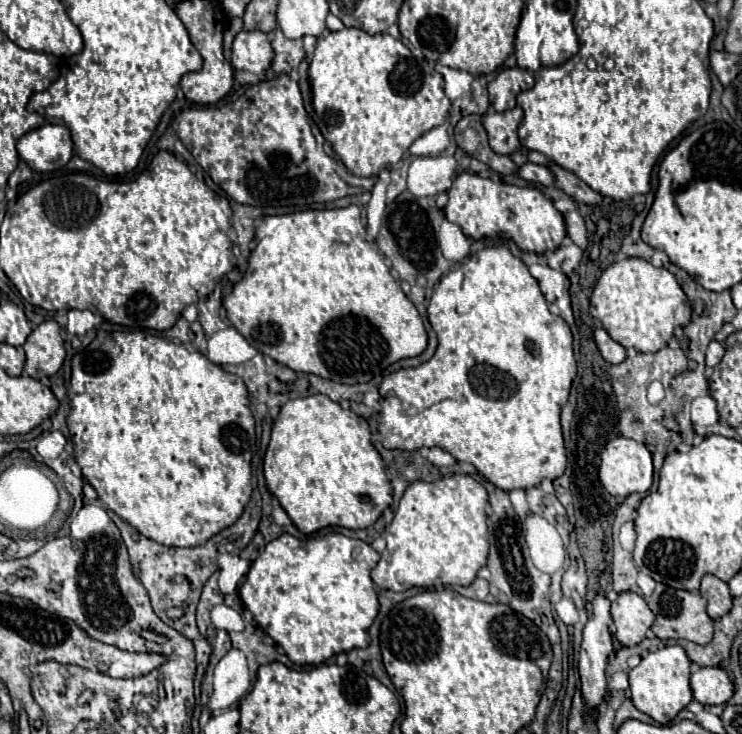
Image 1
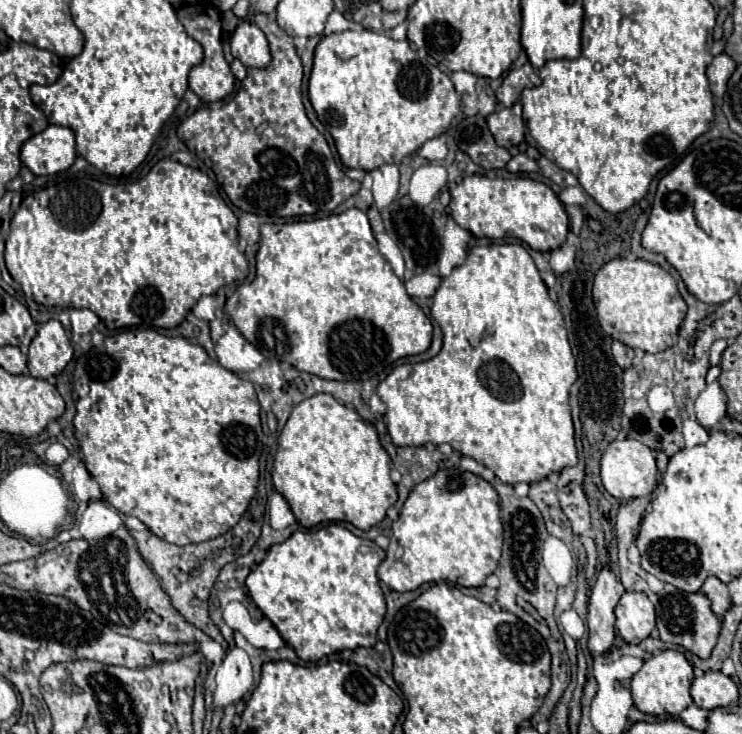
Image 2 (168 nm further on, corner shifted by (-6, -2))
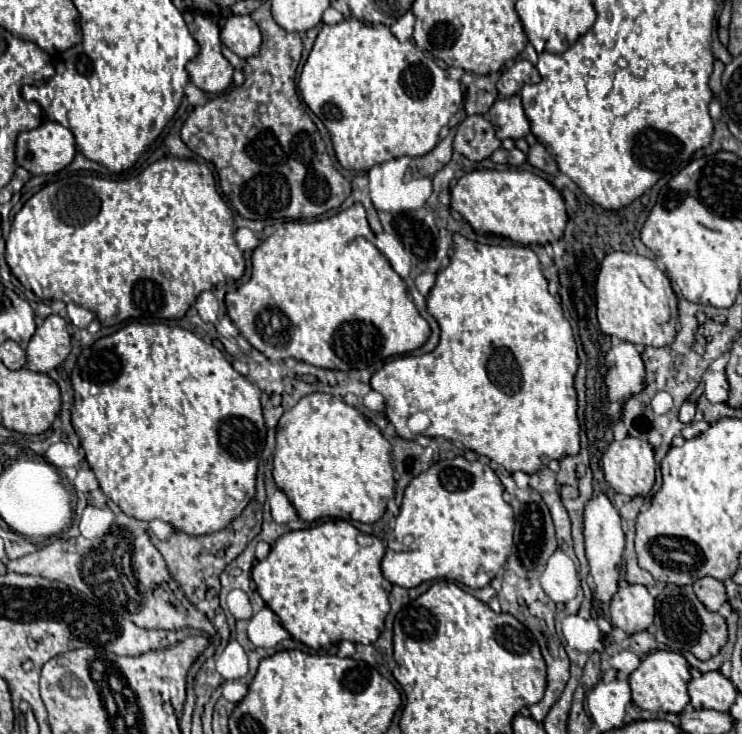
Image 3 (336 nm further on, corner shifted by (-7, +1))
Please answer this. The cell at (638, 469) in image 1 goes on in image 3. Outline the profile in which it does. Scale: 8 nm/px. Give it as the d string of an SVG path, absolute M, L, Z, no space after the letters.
M637 437L611 441L603 453L605 481L615 493L629 497L647 495L655 483L653 447Z

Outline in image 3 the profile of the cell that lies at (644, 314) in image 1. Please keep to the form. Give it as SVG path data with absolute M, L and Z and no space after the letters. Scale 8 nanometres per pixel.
M613 251L605 255L597 283L597 319L605 335L629 341L643 347L667 347L677 335L677 295L669 277L655 265L653 259L637 253Z

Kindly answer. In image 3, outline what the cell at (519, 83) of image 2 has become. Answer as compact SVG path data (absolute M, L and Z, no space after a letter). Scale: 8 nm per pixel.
M517 61L513 67L509 67L501 79L497 81L497 91L501 97L513 97L521 91L525 83L539 83L541 75L529 61Z

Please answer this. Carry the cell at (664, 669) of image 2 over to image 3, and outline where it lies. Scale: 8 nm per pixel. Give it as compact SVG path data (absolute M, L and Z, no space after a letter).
M655 651L647 655L641 665L631 673L629 685L633 693L633 703L639 709L647 711L669 711L669 713L681 713L685 705L689 703L687 683L689 683L689 663L681 653L675 651Z

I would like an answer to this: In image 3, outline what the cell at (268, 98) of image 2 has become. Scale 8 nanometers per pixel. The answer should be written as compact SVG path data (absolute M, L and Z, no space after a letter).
M263 1L253 13L253 21L259 25L263 35L263 45L257 57L245 61L245 83L233 87L229 93L209 99L205 105L195 107L181 129L183 143L207 161L213 161L219 185L245 219L311 219L329 209L339 207L351 193L351 181L347 181L331 163L325 143L305 111L297 87L295 73L301 59L301 37L299 33L289 33L281 29L271 17L271 3Z

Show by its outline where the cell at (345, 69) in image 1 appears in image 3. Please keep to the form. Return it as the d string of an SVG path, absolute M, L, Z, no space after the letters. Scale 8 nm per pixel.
M359 19L323 25L301 71L299 91L307 107L325 123L331 139L335 139L337 161L351 171L369 171L373 165L389 159L429 153L437 145L441 129L459 111L463 101L459 81L451 79L427 53L419 51L411 41L399 43L387 25L373 25Z

